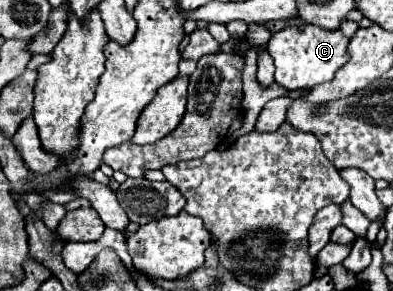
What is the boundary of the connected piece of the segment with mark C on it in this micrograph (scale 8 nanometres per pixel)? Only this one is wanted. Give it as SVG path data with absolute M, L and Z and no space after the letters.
M317 25L287 27L269 39L269 55L275 61L275 73L277 73L275 81L287 91L311 89L319 83L331 81L335 77L335 71L349 61L347 45L349 37L345 37L343 31L339 29L327 31Z

